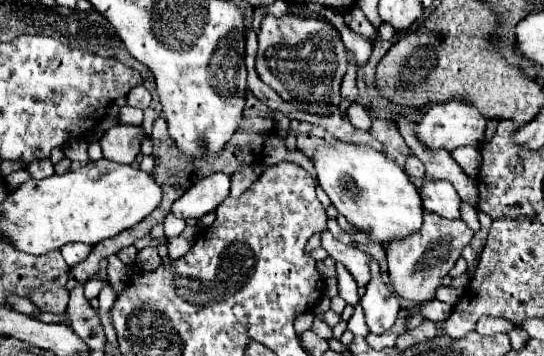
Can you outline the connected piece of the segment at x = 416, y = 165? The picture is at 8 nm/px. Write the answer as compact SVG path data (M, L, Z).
M406 156L406 166L404 166L404 170L406 170L406 174L410 176L410 178L424 178L424 174L426 174L426 170L424 170L424 164L416 158L416 156Z

